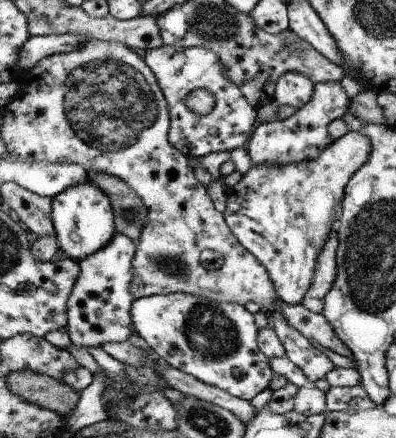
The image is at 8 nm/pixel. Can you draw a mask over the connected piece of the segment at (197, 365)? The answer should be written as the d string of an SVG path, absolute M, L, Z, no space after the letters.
M175 292L136 299L130 314L134 330L171 367L242 400L251 401L269 387L274 373L259 349L253 314L242 305Z

